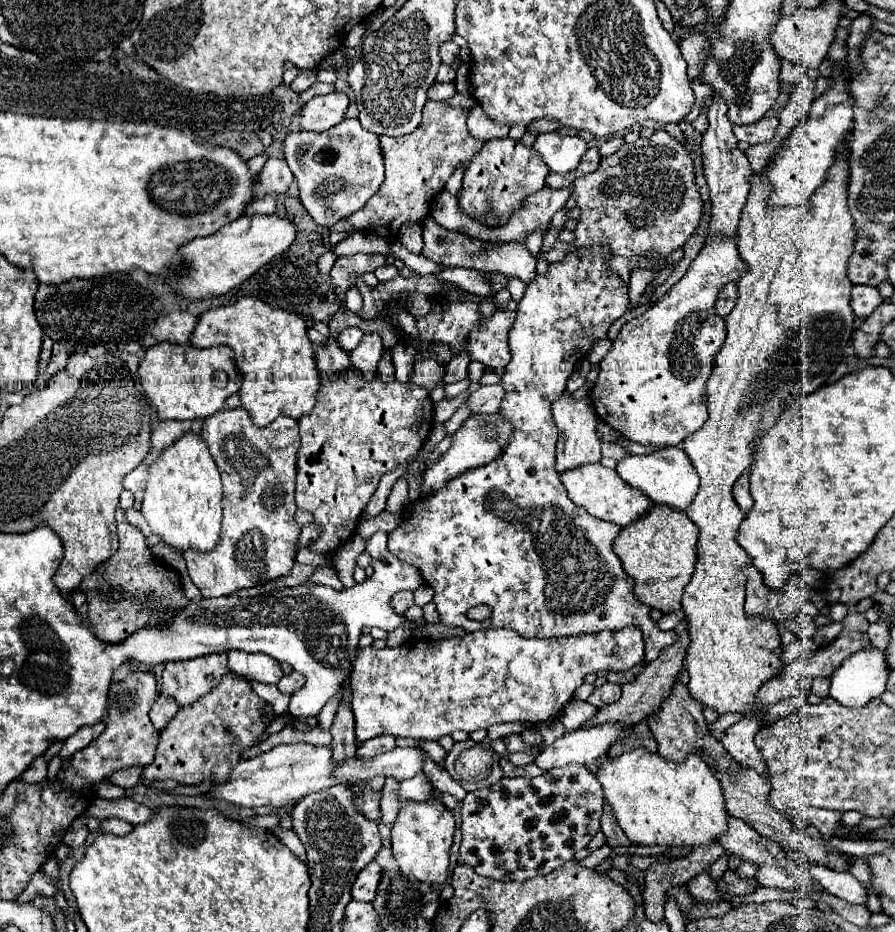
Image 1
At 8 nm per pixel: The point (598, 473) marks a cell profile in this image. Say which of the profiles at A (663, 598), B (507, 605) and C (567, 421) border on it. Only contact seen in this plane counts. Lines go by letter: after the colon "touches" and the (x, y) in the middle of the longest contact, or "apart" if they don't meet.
A: touches (638, 518)
B: touches (583, 507)
C: touches (580, 466)

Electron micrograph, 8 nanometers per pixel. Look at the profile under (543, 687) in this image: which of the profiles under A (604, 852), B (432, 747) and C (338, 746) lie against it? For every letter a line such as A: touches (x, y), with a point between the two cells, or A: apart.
A: apart
B: touches (429, 740)
C: touches (353, 716)

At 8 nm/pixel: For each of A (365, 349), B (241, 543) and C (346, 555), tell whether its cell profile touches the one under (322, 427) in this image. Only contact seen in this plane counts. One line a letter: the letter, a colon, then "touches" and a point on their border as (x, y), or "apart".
A: touches (361, 375)
B: touches (296, 464)
C: touches (344, 542)

